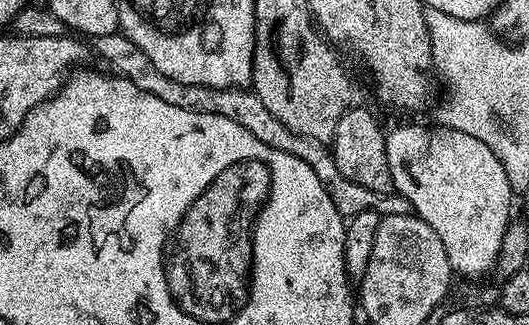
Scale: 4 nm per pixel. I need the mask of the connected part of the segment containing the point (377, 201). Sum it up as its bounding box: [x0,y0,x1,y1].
[95,32,410,220]

